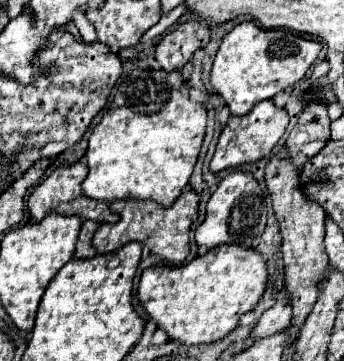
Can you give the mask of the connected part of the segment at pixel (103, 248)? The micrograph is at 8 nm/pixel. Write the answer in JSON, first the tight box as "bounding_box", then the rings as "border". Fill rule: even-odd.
{"bounding_box":[92,190,200,264],"border":[[[184,190],[178,196],[178,200],[168,208],[158,206],[148,200],[132,200],[132,198],[114,200],[110,204],[110,210],[116,212],[120,220],[116,224],[100,224],[92,238],[92,246],[96,248],[98,254],[110,254],[110,252],[120,250],[128,242],[140,242],[148,246],[150,254],[156,254],[170,264],[182,264],[190,252],[188,232],[190,232],[190,224],[198,218],[198,200],[200,196],[192,190]]]}

